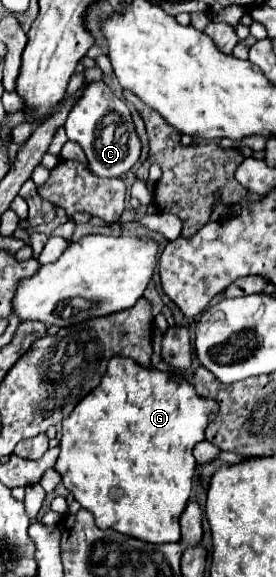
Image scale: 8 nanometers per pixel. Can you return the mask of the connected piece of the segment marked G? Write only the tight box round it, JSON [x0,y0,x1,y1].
[54,357,216,543]

